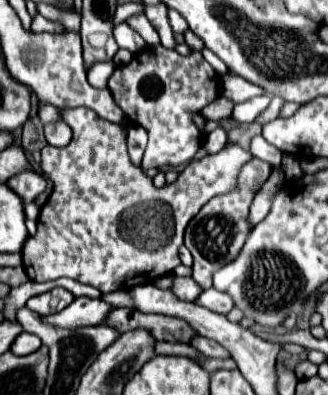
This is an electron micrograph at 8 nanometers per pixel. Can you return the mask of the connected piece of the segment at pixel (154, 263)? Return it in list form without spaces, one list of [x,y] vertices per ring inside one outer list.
[[[87,108],[63,110],[65,122],[73,130],[73,140],[65,148],[45,146],[41,150],[41,168],[47,174],[55,188],[41,208],[37,234],[31,236],[21,254],[23,268],[33,282],[47,282],[61,276],[79,280],[83,284],[95,286],[97,290],[115,292],[131,288],[137,284],[151,284],[161,276],[173,272],[181,264],[179,248],[183,246],[183,232],[189,220],[217,194],[229,192],[237,184],[237,172],[241,164],[249,162],[253,156],[237,144],[227,144],[221,152],[193,160],[171,186],[155,188],[153,180],[131,162],[127,152],[127,134],[119,124],[109,124]]]

